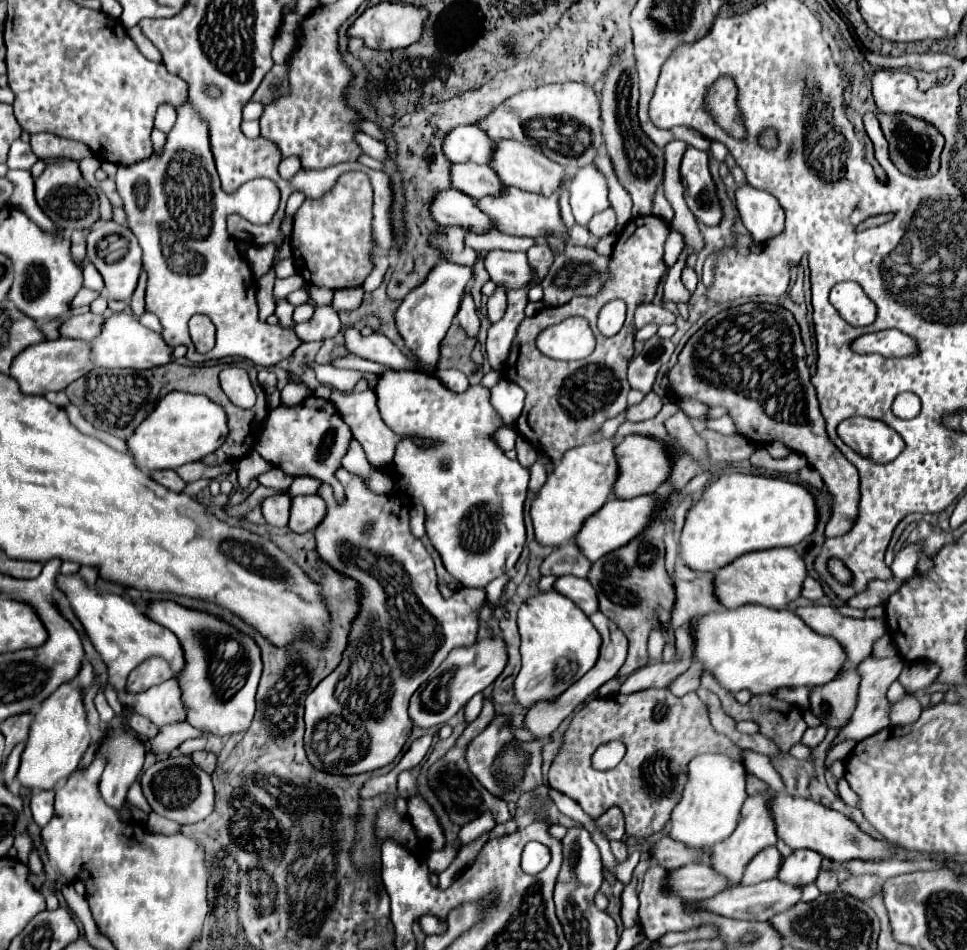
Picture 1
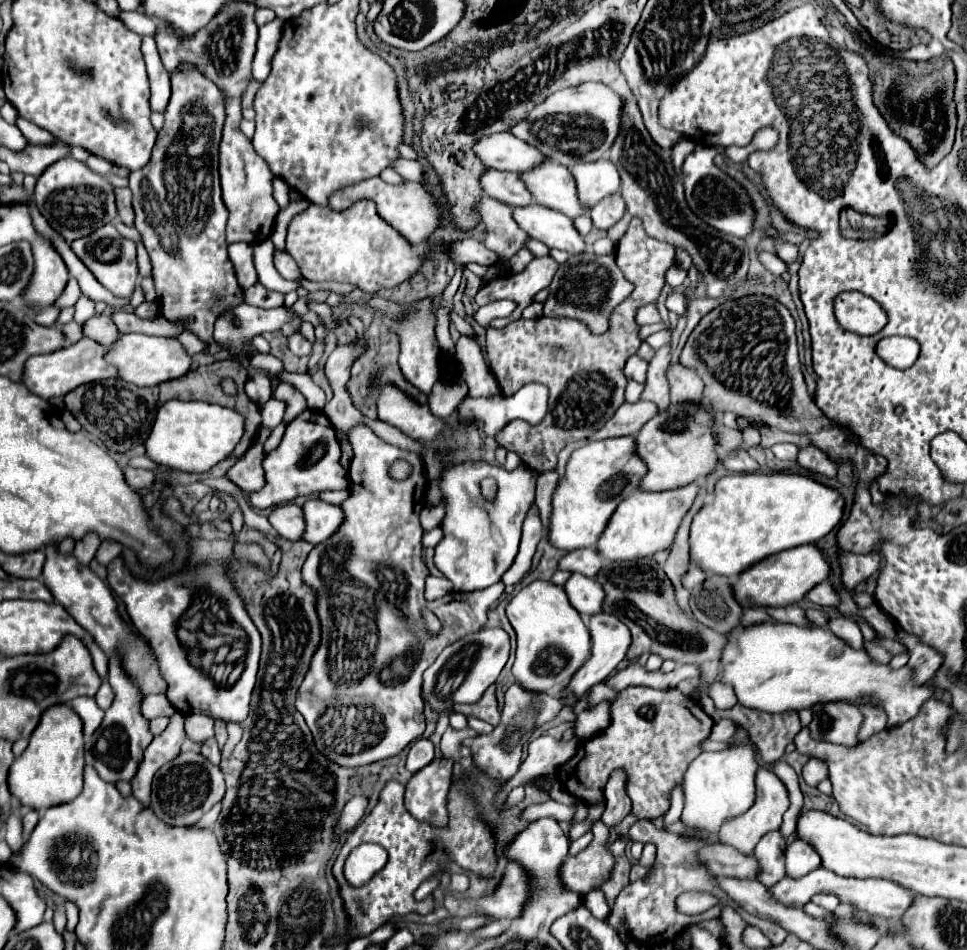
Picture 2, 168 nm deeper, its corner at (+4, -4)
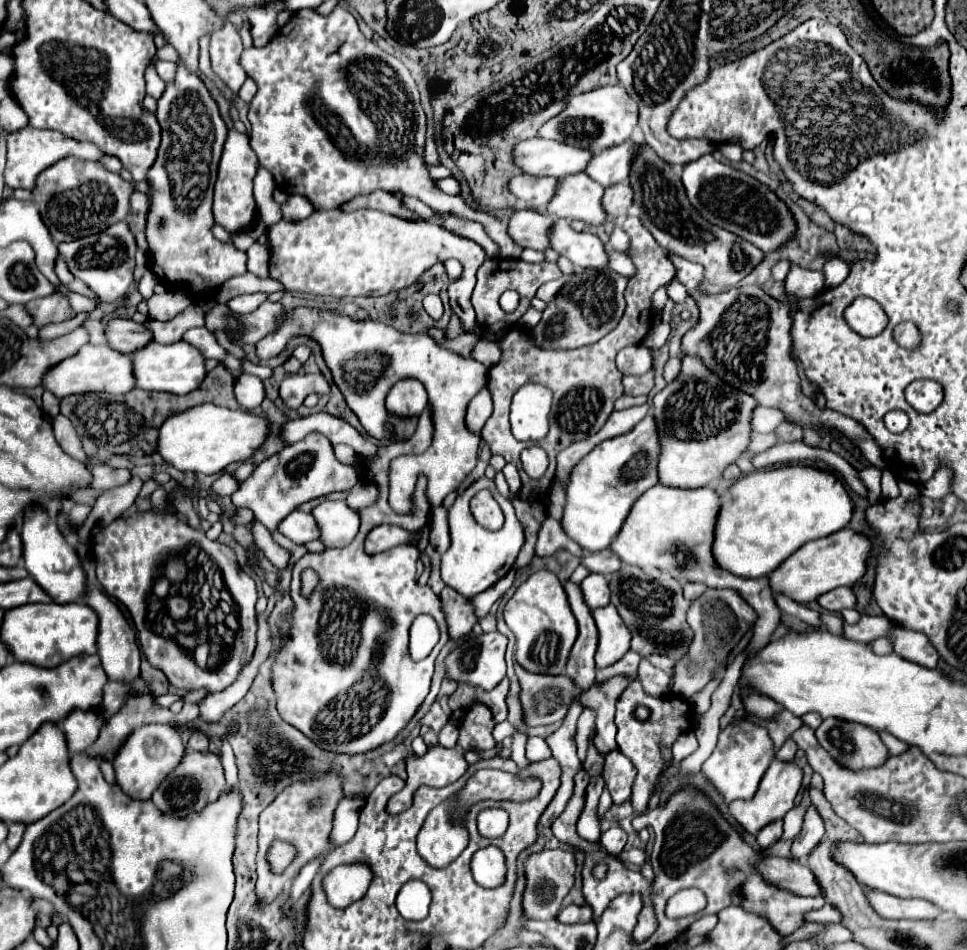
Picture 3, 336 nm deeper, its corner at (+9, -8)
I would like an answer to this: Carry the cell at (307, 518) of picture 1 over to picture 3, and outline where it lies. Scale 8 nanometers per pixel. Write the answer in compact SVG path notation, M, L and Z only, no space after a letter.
M325 500L313 510L313 516L321 526L321 540L329 548L347 546L359 532L359 512L349 508L345 500Z

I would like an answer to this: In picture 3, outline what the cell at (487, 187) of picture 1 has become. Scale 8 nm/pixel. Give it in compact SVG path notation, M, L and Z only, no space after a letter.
M515 176L511 178L511 192L525 202L527 208L543 208L551 202L551 198L555 196L557 190L557 182L559 178L539 178L539 176Z

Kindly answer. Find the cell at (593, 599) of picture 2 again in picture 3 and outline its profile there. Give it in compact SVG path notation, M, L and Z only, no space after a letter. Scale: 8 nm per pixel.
M589 574L581 582L581 590L583 590L583 596L587 598L587 604L591 606L591 610L609 604L611 592L609 592L607 578L603 574Z

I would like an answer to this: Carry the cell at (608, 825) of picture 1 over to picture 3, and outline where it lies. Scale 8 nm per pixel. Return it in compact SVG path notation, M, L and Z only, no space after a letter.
M611 750L605 756L605 768L603 778L607 782L607 788L613 796L613 802L625 802L631 798L631 786L635 780L635 766L627 756L623 756L619 750Z

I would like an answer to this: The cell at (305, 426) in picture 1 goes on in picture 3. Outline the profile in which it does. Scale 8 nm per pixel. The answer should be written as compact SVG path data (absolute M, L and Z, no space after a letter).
M309 434L305 440L283 448L279 454L261 462L253 474L239 484L231 502L235 506L245 506L253 510L255 520L265 524L271 532L277 530L279 522L287 518L297 506L309 502L313 498L327 496L339 490L351 490L357 484L357 474L351 466L341 464L335 458L331 442L323 434Z

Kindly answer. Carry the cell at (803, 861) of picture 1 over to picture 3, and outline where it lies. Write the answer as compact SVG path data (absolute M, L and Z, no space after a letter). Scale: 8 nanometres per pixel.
M811 804L811 806L807 808L807 812L805 812L801 834L793 840L793 846L791 846L793 858L805 860L805 856L819 844L819 840L821 840L823 834L825 834L823 818L819 816L819 812L815 810L815 806Z

